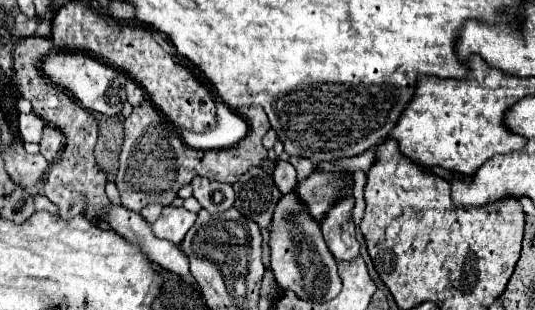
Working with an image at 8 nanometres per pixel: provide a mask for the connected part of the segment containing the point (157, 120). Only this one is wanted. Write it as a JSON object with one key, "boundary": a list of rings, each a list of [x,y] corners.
{"boundary":[[[149,99],[135,107],[131,117],[125,119],[125,141],[119,155],[119,171],[115,177],[123,205],[131,211],[141,211],[149,203],[171,205],[171,201],[177,197],[177,191],[191,183],[195,175],[203,175],[221,183],[235,183],[249,167],[261,165],[261,161],[267,157],[267,149],[263,147],[261,139],[271,129],[269,119],[257,107],[237,109],[237,113],[245,117],[251,127],[247,137],[231,149],[199,151],[187,147],[181,141],[177,129]]]}

